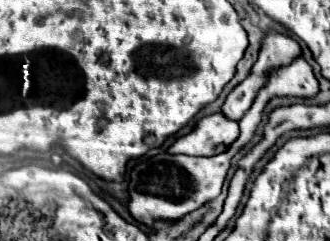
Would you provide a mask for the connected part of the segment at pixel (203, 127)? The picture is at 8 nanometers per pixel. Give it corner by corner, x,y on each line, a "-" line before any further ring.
213,113
203,117
195,129
179,137
169,151
185,155
217,155
227,149
239,137
239,123
223,117
223,113

